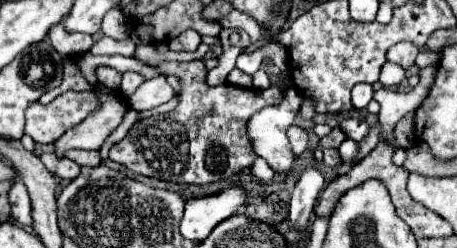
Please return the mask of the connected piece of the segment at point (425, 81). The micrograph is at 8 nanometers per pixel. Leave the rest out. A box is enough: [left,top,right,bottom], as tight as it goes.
[373,64,437,150]

